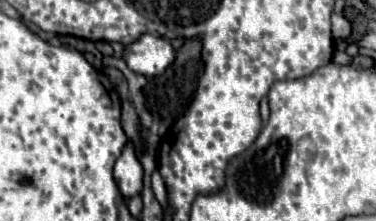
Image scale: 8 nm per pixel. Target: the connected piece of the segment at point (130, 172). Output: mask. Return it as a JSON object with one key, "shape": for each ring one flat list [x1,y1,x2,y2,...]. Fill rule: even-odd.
{"shape":[[125,146,121,158,113,166,113,176,119,186,119,192,125,198,133,198,141,192,141,180,143,180,143,168,133,154,133,146]]}

